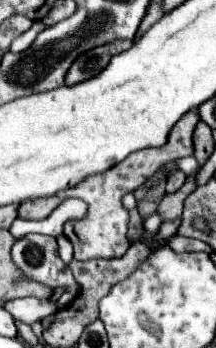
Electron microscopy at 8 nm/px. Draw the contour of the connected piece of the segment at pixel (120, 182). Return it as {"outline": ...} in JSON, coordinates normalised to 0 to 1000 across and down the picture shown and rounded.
{"outline":[[[866,322],[792,374],[773,408],[745,425],[671,425],[653,437],[616,437],[616,448],[588,448],[579,460],[560,460],[560,471],[532,471],[523,483],[505,483],[505,494],[468,494],[449,506],[412,506],[394,511],[375,529],[356,529],[356,540],[310,540],[301,552],[264,552],[264,563],[227,563],[199,575],[125,575],[88,592],[88,626],[116,632],[190,632],[190,615],[227,615],[236,598],[273,592],[292,580],[292,569],[375,569],[412,586],[403,621],[366,632],[366,655],[310,644],[301,678],[329,690],[338,713],[347,713],[347,747],[431,747],[431,741],[551,741],[569,736],[569,724],[588,724],[597,713],[597,690],[588,690],[588,638],[597,638],[597,615],[560,586],[560,569],[588,552],[616,552],[634,534],[671,529],[755,471],[801,466],[819,454],[847,448],[884,448],[894,443],[894,374],[921,351],[921,328]]]}

